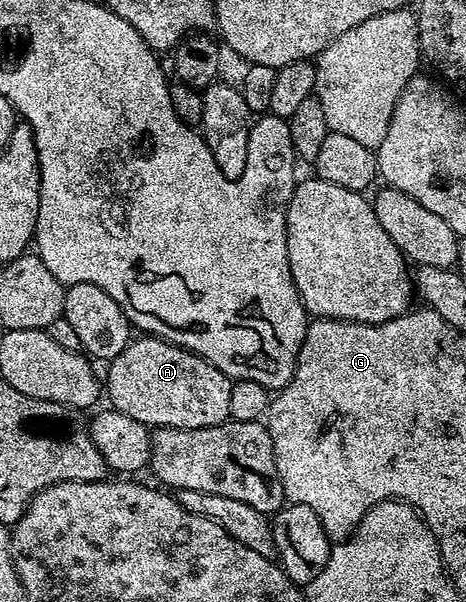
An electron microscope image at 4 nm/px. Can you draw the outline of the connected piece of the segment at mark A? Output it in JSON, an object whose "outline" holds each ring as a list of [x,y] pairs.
{"outline":[[[154,335],[133,338],[108,364],[106,399],[115,410],[142,421],[150,429],[206,429],[230,419],[233,380],[201,355]]]}

